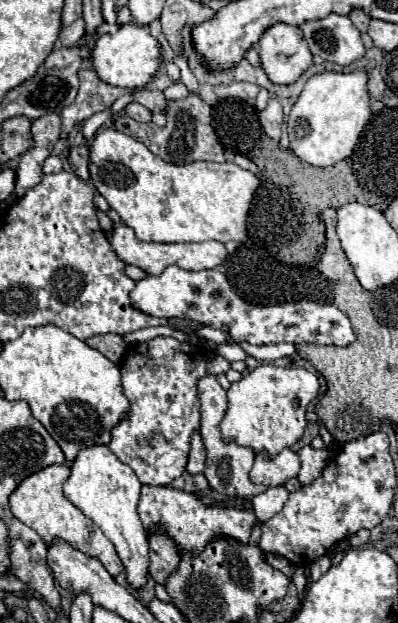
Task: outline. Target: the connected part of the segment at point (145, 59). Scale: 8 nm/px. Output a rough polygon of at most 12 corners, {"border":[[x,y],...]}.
{"border":[[124,24],[102,34],[92,68],[112,86],[144,88],[160,70],[158,40]]}

